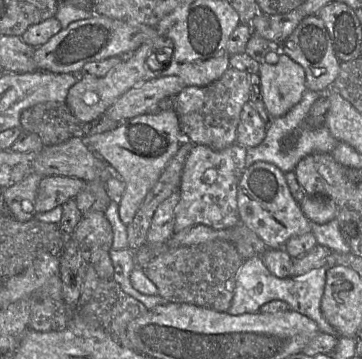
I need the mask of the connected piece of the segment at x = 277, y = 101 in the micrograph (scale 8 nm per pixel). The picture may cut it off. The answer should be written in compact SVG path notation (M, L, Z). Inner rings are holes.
M279 52L275 64L260 63L259 78L262 100L271 118L284 116L306 91L305 71L286 54Z

